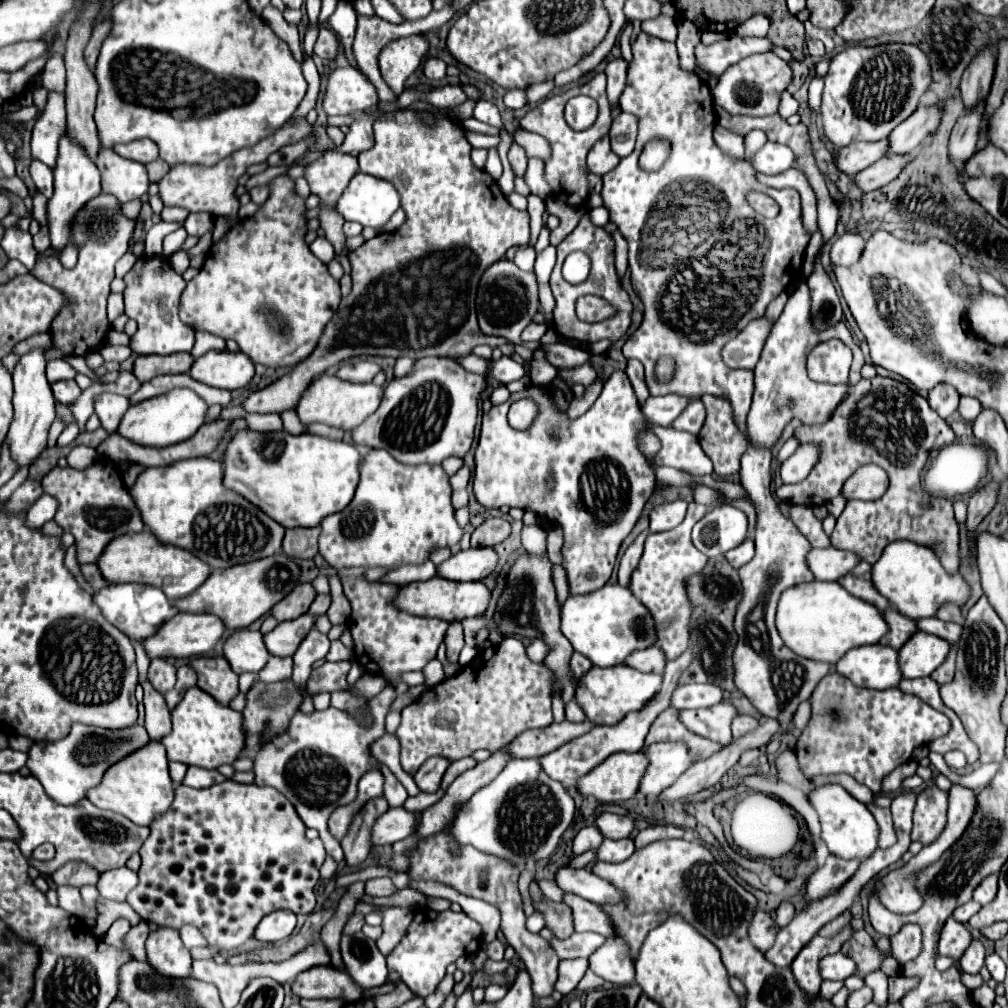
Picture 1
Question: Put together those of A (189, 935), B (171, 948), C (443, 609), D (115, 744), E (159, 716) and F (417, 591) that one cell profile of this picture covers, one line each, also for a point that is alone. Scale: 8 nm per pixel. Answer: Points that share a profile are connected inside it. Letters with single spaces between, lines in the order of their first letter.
A
B
C F
D
E

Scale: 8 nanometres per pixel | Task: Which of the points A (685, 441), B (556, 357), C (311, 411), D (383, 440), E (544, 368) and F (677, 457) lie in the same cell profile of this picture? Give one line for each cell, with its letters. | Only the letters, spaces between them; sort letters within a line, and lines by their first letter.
A F
B
C
D
E

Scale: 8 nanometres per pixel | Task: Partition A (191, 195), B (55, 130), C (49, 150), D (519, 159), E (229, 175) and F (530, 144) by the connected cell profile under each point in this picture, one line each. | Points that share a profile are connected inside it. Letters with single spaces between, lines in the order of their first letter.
A E
B C
D
F

